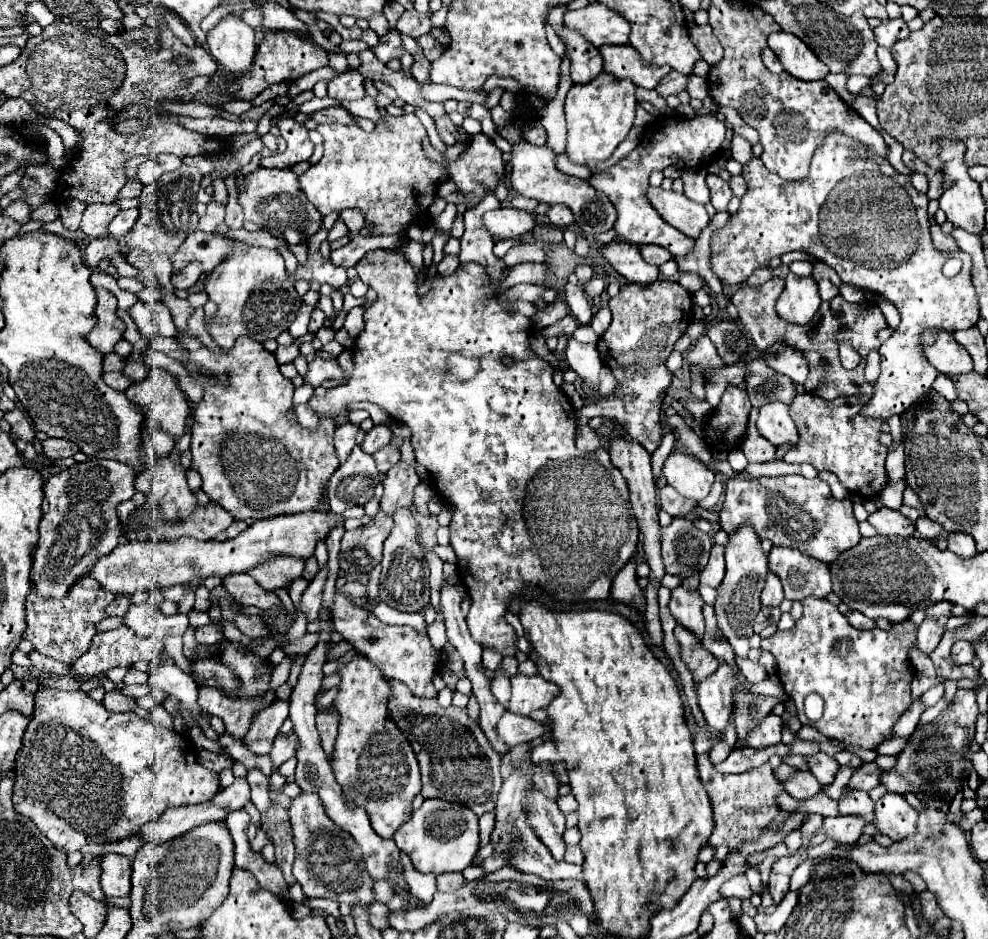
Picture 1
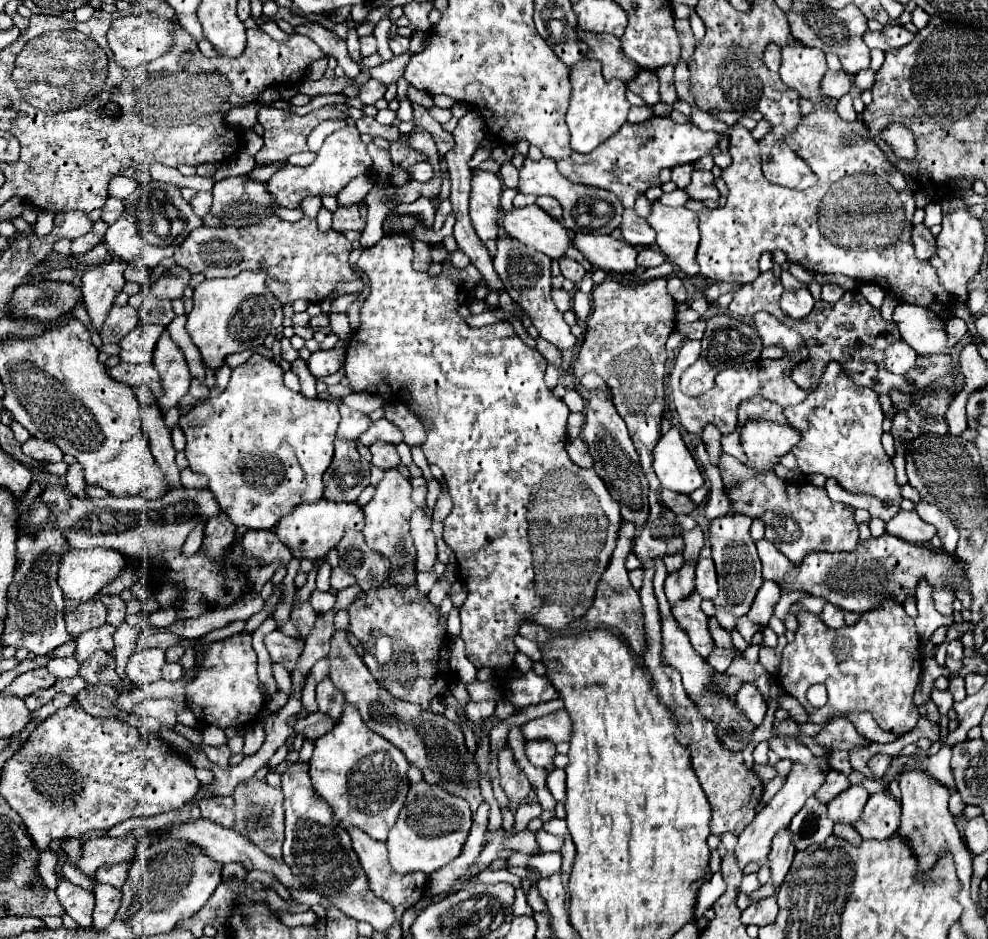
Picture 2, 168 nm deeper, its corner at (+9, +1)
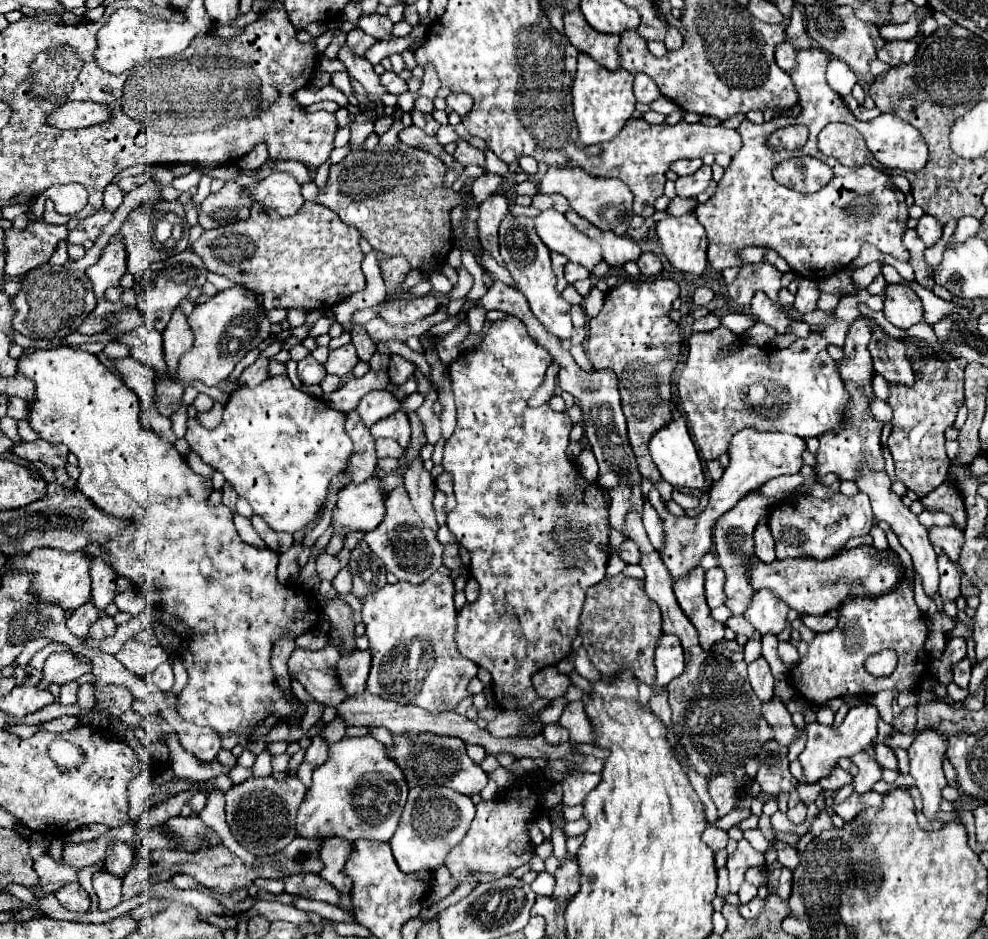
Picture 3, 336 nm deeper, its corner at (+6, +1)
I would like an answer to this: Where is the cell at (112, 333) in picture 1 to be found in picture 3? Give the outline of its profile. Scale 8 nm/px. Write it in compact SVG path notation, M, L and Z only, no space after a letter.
M119 237L111 239L101 257L97 259L97 263L93 263L87 269L89 279L93 281L93 293L95 297L101 301L103 293L107 287L117 287L119 279L125 275L127 271L127 253L125 253L125 245L121 243Z

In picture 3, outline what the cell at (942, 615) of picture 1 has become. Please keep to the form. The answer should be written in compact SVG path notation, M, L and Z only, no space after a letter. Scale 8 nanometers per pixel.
M945 553L939 555L939 595L941 599L957 599L959 593L961 571L957 565L949 561Z

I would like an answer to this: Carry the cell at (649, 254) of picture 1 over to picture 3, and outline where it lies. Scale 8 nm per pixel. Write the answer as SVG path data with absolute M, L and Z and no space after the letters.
M641 253L641 257L637 259L637 265L639 265L641 275L645 275L645 277L657 277L663 269L661 259L653 253Z

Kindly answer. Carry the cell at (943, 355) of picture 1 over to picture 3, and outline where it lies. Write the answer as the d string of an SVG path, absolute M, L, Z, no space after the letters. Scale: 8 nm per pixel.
M891 283L885 287L883 313L889 323L899 329L909 329L911 325L923 321L923 307L917 293L907 283Z

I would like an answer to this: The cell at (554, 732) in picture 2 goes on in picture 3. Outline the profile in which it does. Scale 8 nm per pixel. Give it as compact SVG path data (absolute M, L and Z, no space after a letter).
M583 699L569 703L565 707L559 723L569 731L571 741L575 741L575 743L593 743L595 733L593 733L593 725L591 725L591 721L585 713Z

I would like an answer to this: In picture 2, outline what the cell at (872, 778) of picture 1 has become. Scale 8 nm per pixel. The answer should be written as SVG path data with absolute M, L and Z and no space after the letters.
M874 755L870 761L868 761L868 769L872 771L872 775L874 775L874 779L882 779L882 775L886 773L886 769L888 769L888 765L890 765L890 757L888 755Z

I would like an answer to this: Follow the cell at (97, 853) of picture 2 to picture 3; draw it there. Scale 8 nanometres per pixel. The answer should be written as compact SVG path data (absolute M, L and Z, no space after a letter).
M49 855L39 857L33 863L33 869L39 877L37 887L31 889L35 897L45 897L49 893L55 893L57 887L63 887L65 883L77 883L77 871L75 867L65 867L63 863L55 863Z

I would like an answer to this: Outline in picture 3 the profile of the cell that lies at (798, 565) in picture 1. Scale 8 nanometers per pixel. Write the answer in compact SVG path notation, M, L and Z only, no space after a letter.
M759 523L757 531L753 533L753 539L755 539L755 557L759 557L765 563L771 563L775 559L775 541L769 525Z

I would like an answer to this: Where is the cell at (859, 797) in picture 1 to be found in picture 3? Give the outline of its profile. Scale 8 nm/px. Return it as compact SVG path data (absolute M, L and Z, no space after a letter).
M835 765L835 767L831 769L831 773L819 781L819 785L821 785L823 789L839 789L839 787L851 783L851 779L853 779L853 777L851 777L847 771L843 771L841 767Z

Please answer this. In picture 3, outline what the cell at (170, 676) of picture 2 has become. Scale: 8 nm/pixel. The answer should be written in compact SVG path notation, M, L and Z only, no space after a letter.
M169 661L161 663L161 665L153 671L151 681L153 681L153 685L157 685L161 691L167 693L167 691L173 687L173 669L171 669L171 663L169 663Z

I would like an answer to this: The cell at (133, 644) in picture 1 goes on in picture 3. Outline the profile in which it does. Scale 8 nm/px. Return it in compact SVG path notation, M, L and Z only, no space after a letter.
M99 617L89 631L89 637L105 639L105 637L111 637L115 633L115 629L117 629L117 625L115 625L113 617Z

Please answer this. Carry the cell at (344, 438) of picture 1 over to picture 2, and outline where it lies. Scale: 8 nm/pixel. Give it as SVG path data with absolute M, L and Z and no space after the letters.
M340 405L340 425L338 425L338 439L358 439L360 433L364 433L370 427L370 419L368 415L360 413L360 411L352 411L346 405Z

